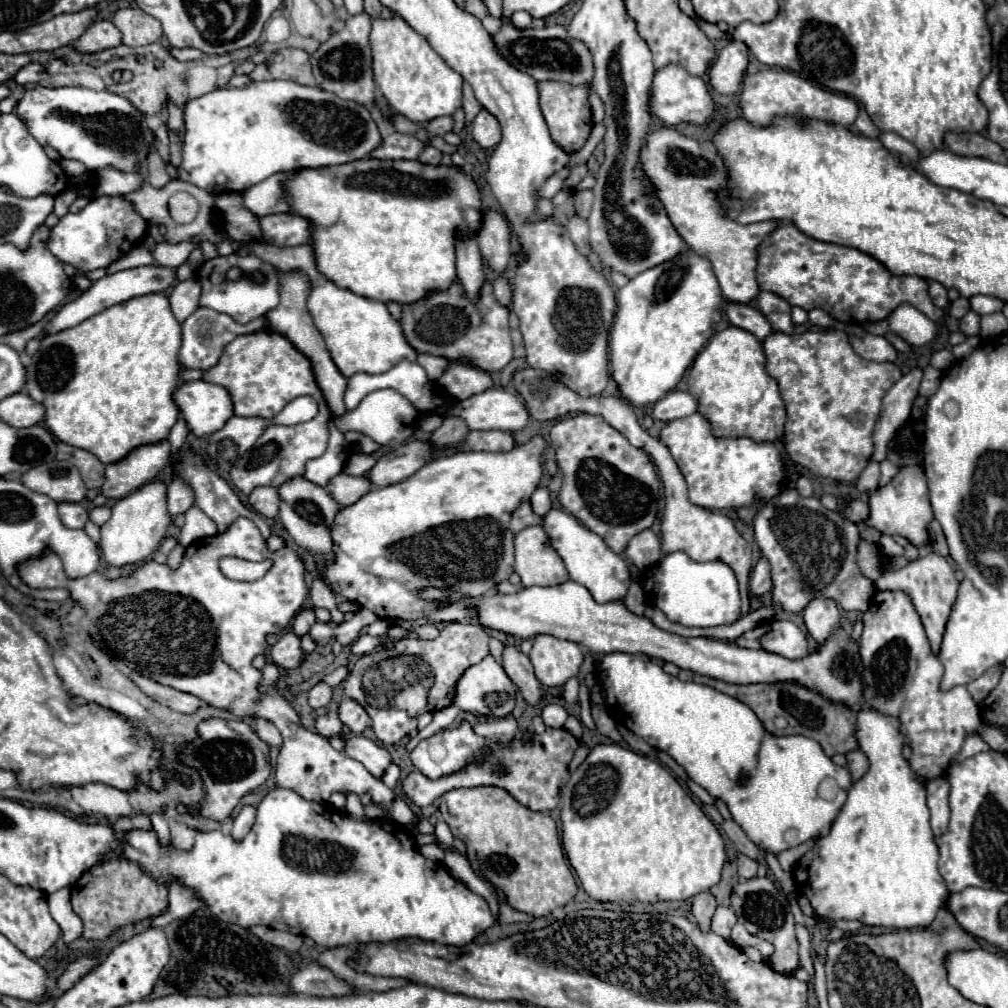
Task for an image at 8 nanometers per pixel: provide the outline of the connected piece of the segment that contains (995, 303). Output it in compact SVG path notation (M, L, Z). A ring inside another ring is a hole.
M973 296L971 298L971 310L975 310L977 314L999 312L1001 308L1003 308L1003 302L999 298L991 298L991 296Z

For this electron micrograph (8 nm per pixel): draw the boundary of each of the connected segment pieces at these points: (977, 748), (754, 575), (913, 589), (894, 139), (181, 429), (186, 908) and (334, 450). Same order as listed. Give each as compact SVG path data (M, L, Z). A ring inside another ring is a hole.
M971 734L971 736L967 736L967 740L963 744L963 750L957 754L955 762L961 762L965 758L971 758L971 756L975 756L979 752L987 752L987 750L989 750L987 742L983 742L983 738L979 734Z
M761 558L757 562L757 566L753 568L751 572L751 578L749 578L749 592L753 596L763 596L771 590L771 570L769 570L769 564L765 558Z
M927 554L923 558L911 560L907 566L899 568L895 572L883 572L883 576L875 582L875 588L879 592L903 590L909 596L909 600L913 602L917 614L921 616L921 622L923 622L923 628L927 632L931 650L937 656L939 648L941 648L943 634L945 634L945 624L949 620L951 608L953 608L953 604L957 600L957 590L959 590L959 582L955 578L955 572L953 572L951 564L939 554Z
M887 132L887 134L881 134L879 140L883 142L885 148L889 148L891 152L903 156L903 158L919 158L919 152L915 150L915 146L907 140L903 140L901 136L893 134L893 132Z
M179 418L179 420L175 422L175 426L171 428L169 438L167 438L167 440L169 440L169 444L171 444L171 452L173 452L173 454L177 454L177 450L183 446L183 442L185 442L187 434L189 434L187 424L185 424L185 420L183 420L183 418Z
M173 880L169 885L169 906L165 914L159 914L155 918L151 918L151 928L153 926L167 926L169 922L185 918L204 905L202 900L196 898L195 894L191 894L185 886L181 886L179 882Z
M329 420L329 432L331 436L329 436L329 446L325 454L319 458L311 458L305 464L305 478L319 486L325 486L335 474L339 474L347 458L351 456L351 446L343 438L343 432L337 430L333 420Z

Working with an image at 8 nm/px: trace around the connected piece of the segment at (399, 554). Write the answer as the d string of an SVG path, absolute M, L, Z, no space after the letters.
M535 436L529 444L523 446L515 446L511 452L455 452L451 456L441 456L431 460L429 464L421 466L415 474L411 474L409 478L405 478L403 482L385 486L385 488L371 488L367 494L363 494L355 504L351 506L341 506L335 522L331 524L331 538L333 538L333 554L335 558L331 562L325 564L323 570L323 578L331 588L339 588L339 594L345 600L357 602L361 608L367 608L371 612L375 612L379 618L387 618L387 620L421 620L431 616L435 610L443 608L443 606L451 606L457 600L453 596L447 596L443 600L427 600L421 596L423 590L427 588L441 588L441 590L451 590L451 586L461 592L463 596L469 598L481 598L487 596L489 592L493 592L493 588L503 582L507 578L507 574L513 572L513 532L509 528L509 520L511 520L511 512L515 510L515 506L529 498L531 492L539 486L539 478L541 478L541 458L545 452L545 440L541 436Z

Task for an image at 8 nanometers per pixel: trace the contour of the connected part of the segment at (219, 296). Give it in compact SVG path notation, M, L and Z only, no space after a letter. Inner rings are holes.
M229 254L229 256L215 256L211 260L205 260L199 268L199 276L197 276L199 284L201 284L201 300L199 306L217 310L221 314L229 314L231 318L235 318L235 322L239 324L247 324L255 318L265 316L269 310L273 310L279 304L279 274L275 270L275 266L271 266L269 262L263 262L261 258L255 258L255 254ZM231 266L239 266L243 272L251 272L251 270L261 270L267 278L267 282L263 284L255 284L249 282L249 278L239 280L239 282L225 282L223 274L231 268Z

